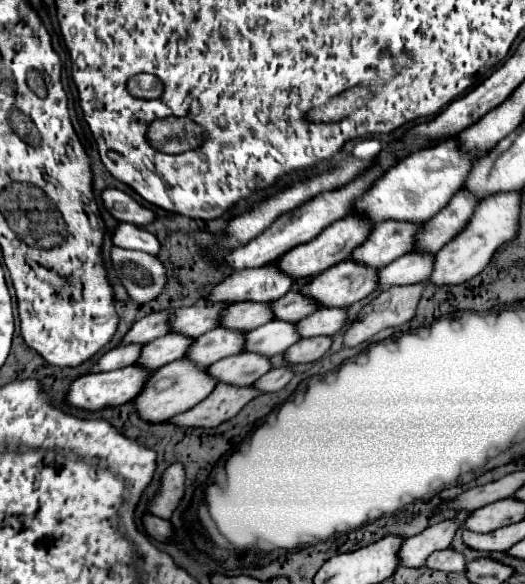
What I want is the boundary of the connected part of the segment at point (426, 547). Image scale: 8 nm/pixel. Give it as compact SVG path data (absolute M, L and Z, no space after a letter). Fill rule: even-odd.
M463 511L463 515L457 515L455 519L447 519L441 523L435 523L431 527L427 527L423 533L405 539L399 557L401 557L401 565L405 567L421 567L425 565L425 559L439 549L447 549L457 533L457 529L463 527L463 519L467 519L467 515L471 515L469 511Z

